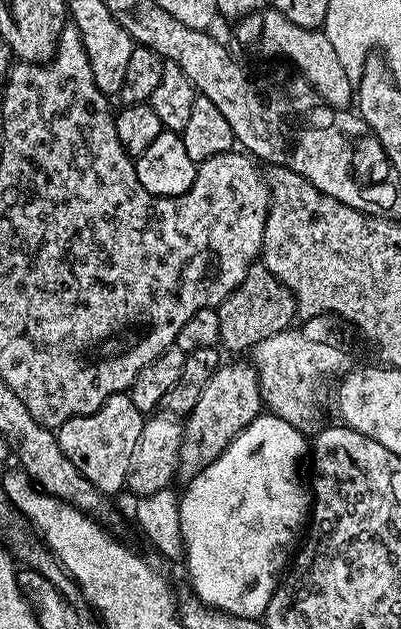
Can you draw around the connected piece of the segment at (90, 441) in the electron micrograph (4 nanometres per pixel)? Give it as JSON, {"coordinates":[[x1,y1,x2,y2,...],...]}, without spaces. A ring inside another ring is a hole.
{"coordinates":[[118,394,107,398,99,410,86,416,72,416,61,427,56,429,59,446,63,446,63,454,75,462,79,474,87,478,99,491,114,494,126,487,129,473,133,470,133,455,139,442,139,434,143,430,146,417,131,402,127,394]]}

